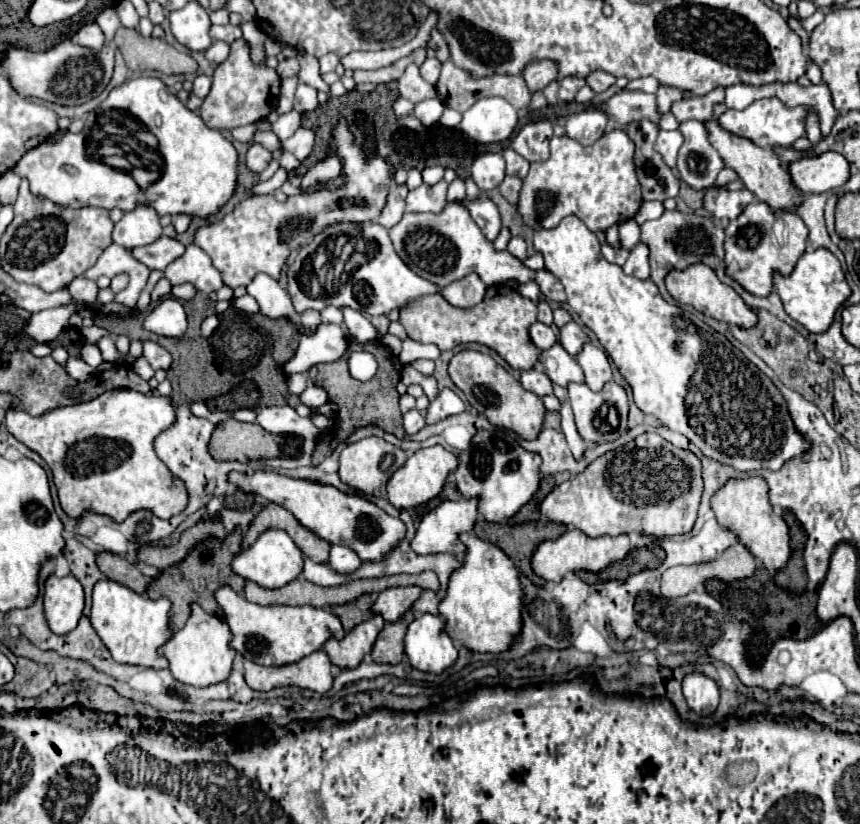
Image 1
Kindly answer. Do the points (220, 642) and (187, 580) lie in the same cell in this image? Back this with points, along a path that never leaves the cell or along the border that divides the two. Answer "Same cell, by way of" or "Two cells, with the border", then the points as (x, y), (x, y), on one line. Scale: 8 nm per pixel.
Two cells, with the border (173, 631), (181, 630), (186, 625), (186, 622), (188, 621), (190, 614), (192, 614), (192, 604), (199, 604), (208, 614), (220, 614)

